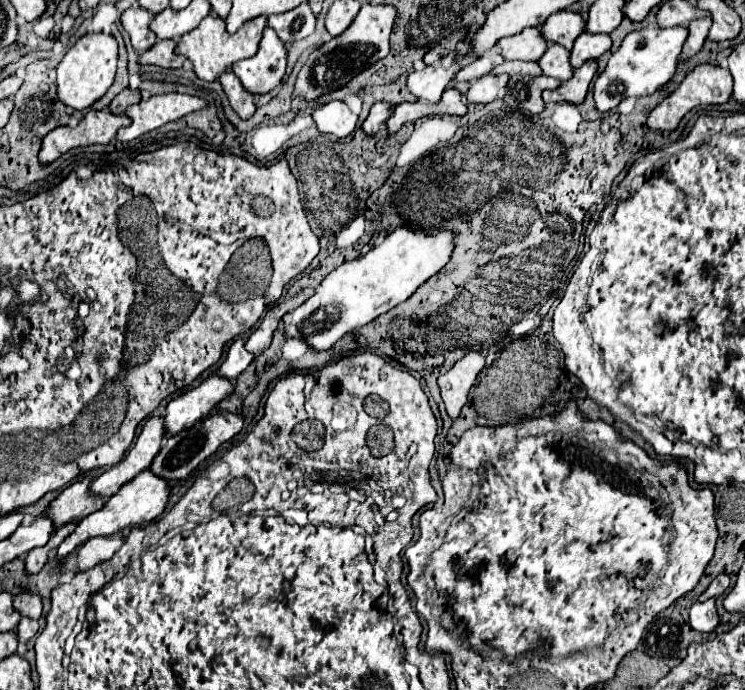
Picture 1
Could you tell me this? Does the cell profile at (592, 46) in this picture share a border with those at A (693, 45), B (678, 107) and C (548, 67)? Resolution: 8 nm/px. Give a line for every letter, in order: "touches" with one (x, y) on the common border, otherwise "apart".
A: apart
B: apart
C: touches (569, 59)

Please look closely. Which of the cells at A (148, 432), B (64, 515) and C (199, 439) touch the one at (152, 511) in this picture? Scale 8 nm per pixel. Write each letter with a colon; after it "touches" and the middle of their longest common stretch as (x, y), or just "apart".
A: touches (128, 482)
B: touches (94, 511)
C: touches (160, 476)

